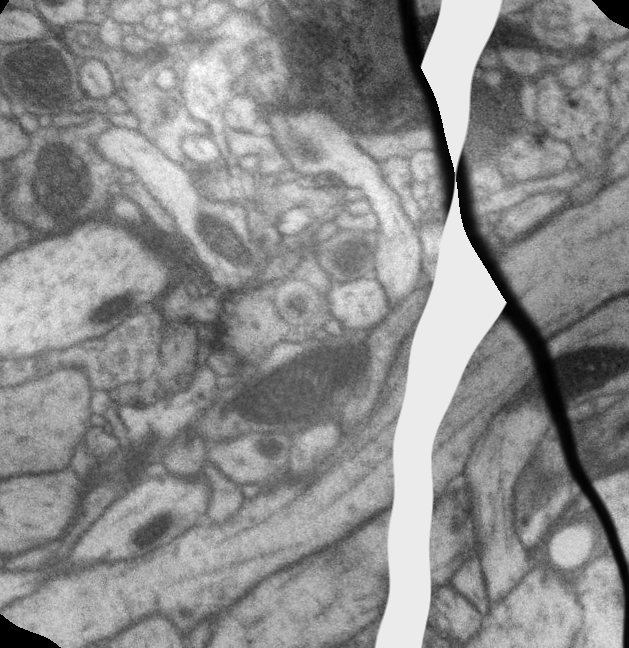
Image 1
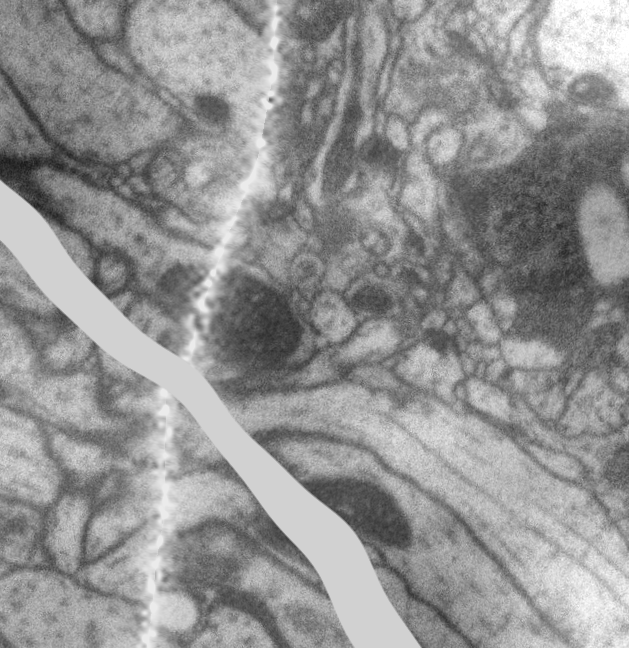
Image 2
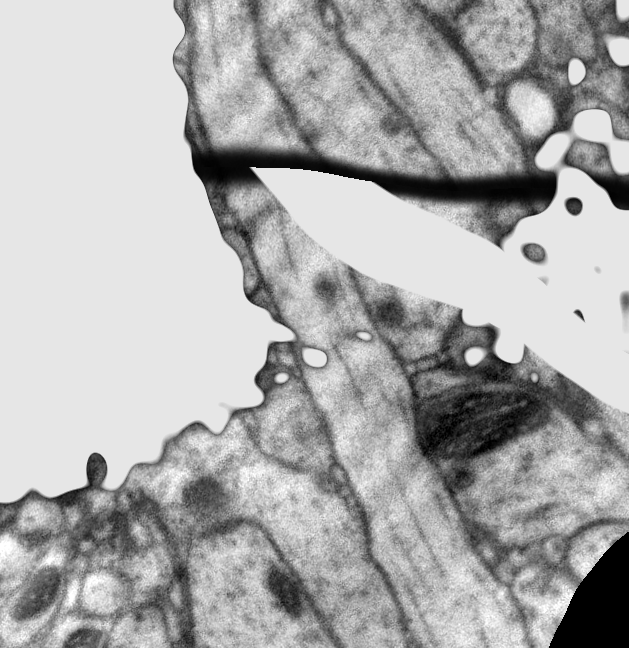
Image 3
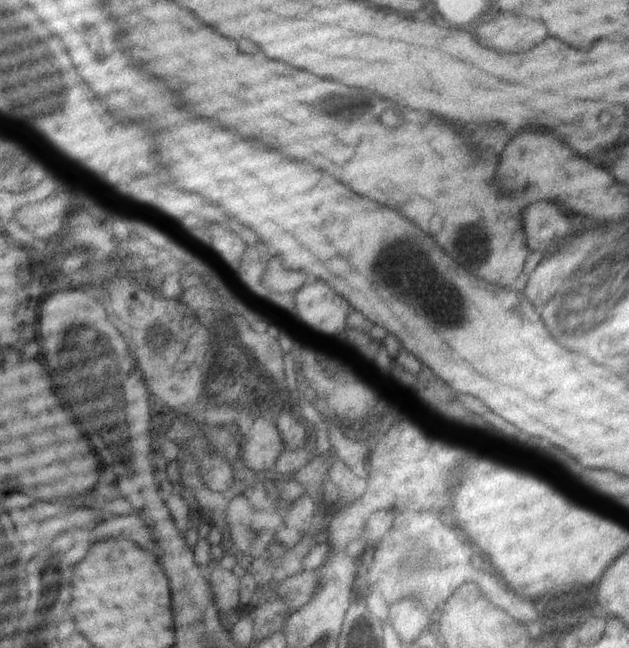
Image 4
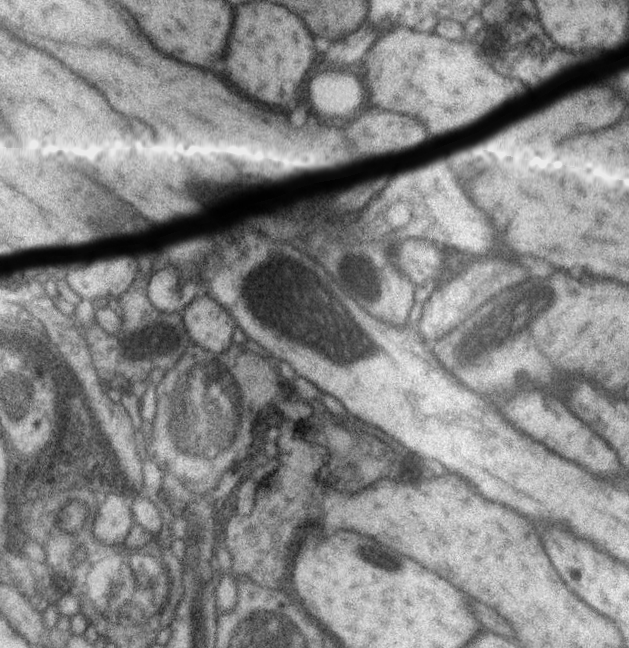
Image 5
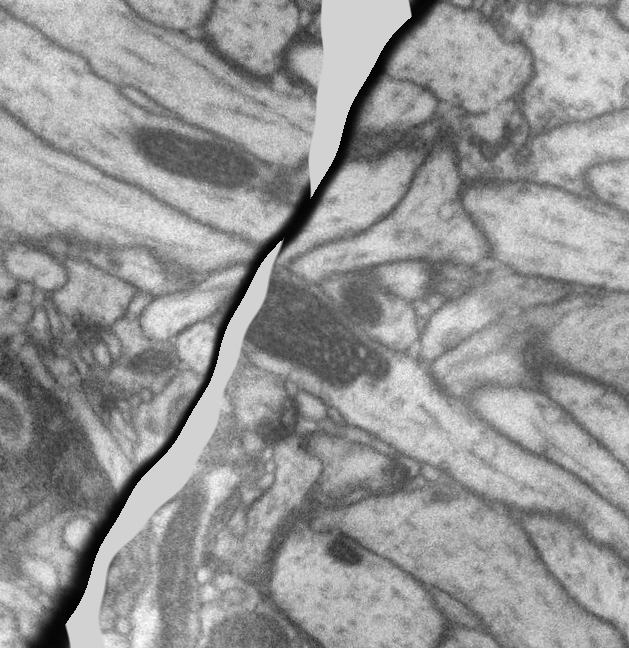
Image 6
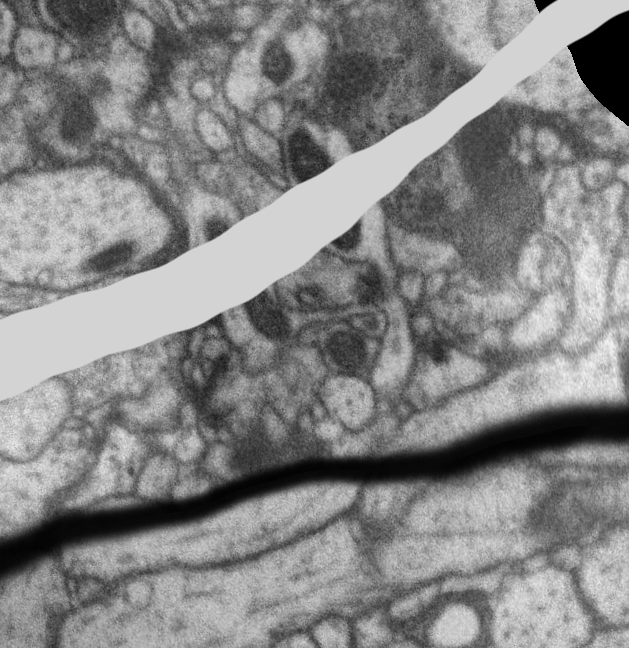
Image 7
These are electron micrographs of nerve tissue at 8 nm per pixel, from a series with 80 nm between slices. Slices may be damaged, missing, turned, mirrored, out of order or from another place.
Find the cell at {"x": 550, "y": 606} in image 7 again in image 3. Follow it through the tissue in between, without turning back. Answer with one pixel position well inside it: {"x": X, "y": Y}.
{"x": 500, "y": 33}

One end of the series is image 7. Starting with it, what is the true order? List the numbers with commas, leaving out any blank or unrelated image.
7, 1, 2, 6, 5, 4, 3

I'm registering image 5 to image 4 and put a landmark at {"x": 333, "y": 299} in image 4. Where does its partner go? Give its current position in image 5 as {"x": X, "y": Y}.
{"x": 221, "y": 318}

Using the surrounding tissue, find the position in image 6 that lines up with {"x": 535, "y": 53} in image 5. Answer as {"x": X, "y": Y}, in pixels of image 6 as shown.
{"x": 538, "y": 16}

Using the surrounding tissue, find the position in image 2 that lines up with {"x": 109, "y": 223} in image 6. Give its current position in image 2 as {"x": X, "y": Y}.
{"x": 416, "y": 434}

